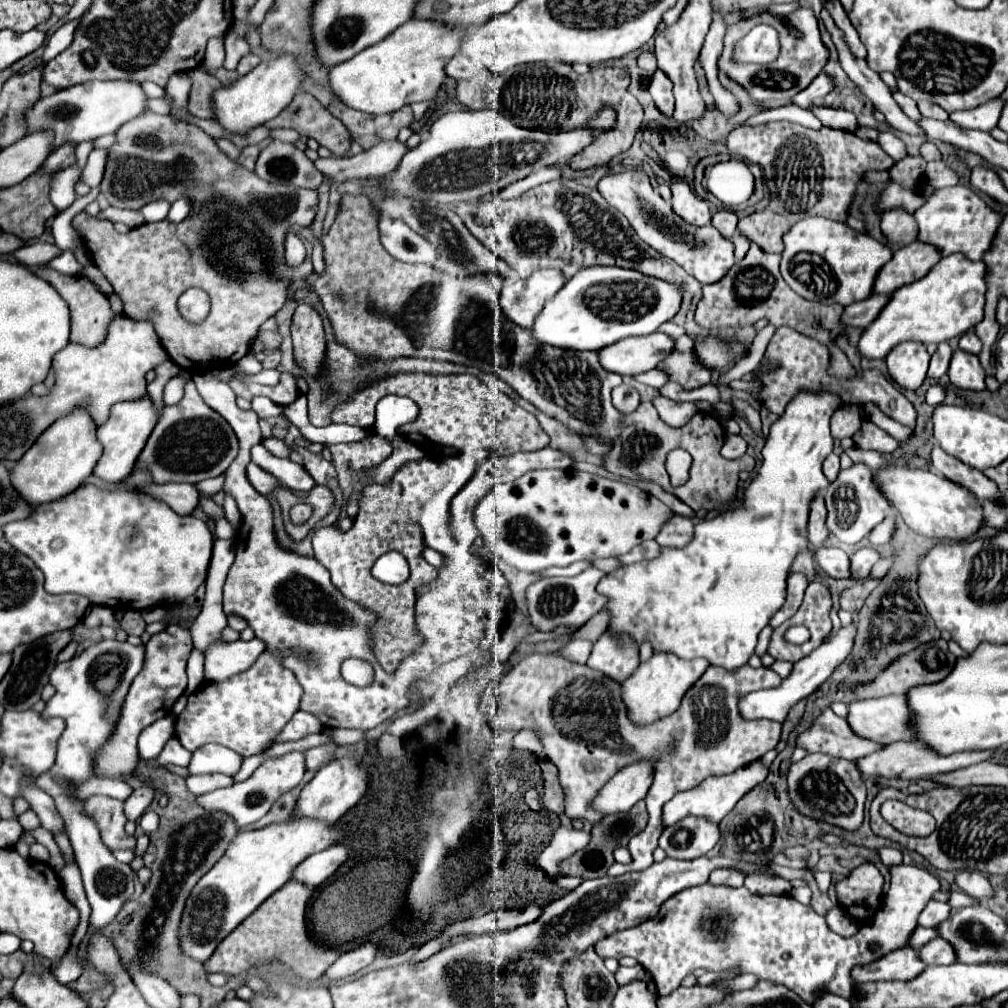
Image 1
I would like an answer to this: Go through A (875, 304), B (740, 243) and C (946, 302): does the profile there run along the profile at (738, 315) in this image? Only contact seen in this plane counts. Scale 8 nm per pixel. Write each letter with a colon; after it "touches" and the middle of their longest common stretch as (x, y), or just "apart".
A: touches (846, 324)
B: touches (746, 253)
C: touches (860, 336)

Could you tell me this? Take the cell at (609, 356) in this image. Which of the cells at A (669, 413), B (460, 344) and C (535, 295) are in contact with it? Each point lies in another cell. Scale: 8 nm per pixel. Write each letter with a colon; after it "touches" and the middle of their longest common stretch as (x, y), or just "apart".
A: apart
B: touches (607, 369)
C: apart

